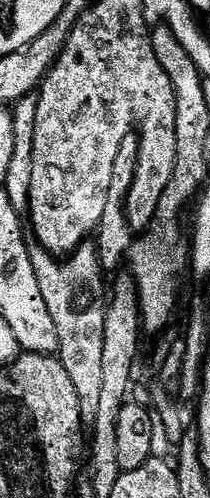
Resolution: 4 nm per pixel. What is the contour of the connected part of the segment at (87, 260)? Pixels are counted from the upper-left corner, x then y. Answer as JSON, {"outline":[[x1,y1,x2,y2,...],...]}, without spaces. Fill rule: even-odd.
{"outline":[[84,241,62,261,38,245,28,246,27,252,41,285,41,297,45,297,49,317,53,317,53,325,57,329,57,358,65,365,65,373,69,373,69,381,73,381,77,389,79,411,84,420,94,420,103,387,101,353,105,349,105,317,109,299,108,288,103,288,105,268,99,261,99,248,94,242]]}

